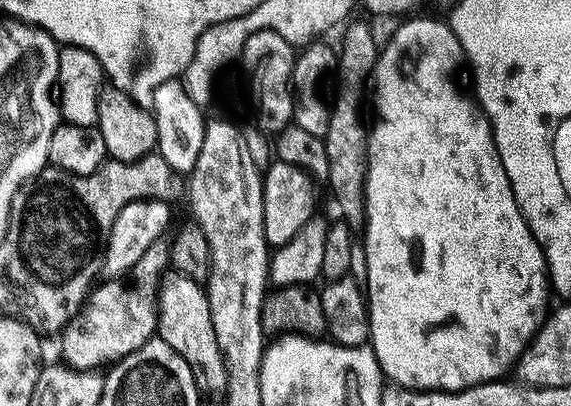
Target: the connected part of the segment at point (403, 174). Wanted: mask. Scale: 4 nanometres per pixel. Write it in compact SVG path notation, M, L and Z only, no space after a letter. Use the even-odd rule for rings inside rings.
M414 16L403 26L398 26L394 30L394 35L381 47L378 63L374 66L372 75L372 94L374 90L374 110L378 113L378 119L375 120L374 126L369 127L368 137L366 139L366 221L364 223L364 231L366 230L366 278L364 277L364 289L366 292L366 301L370 307L370 340L369 345L374 348L374 355L380 364L383 375L393 385L402 386L406 390L466 390L469 386L478 386L482 382L493 382L501 379L502 374L511 369L517 361L522 351L526 349L527 342L531 342L537 334L538 329L548 317L548 309L546 310L546 290L548 291L548 271L546 268L546 256L543 254L538 241L532 236L532 232L528 228L528 224L524 220L522 210L516 204L516 196L512 192L512 184L508 180L508 172L504 172L504 164L498 155L498 149L494 143L494 133L490 130L490 122L486 118L482 107L469 93L462 94L460 87L454 83L454 69L458 65L463 65L464 55L462 53L462 45L460 40L450 29L445 21L437 22L434 18L418 18L422 16Z

